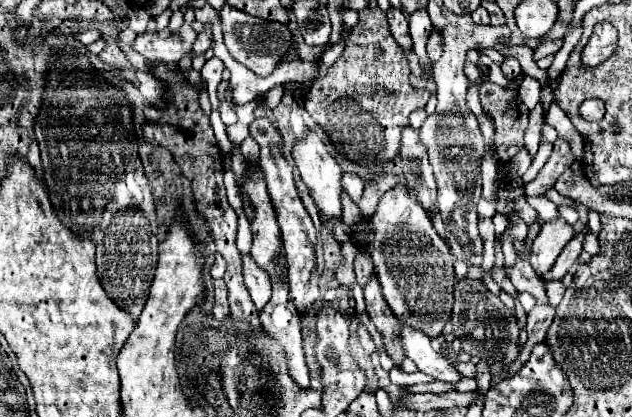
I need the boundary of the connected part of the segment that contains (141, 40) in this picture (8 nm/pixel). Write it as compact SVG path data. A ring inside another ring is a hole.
M185 24L183 26L183 32L177 30L151 30L151 32L141 32L135 36L135 42L133 42L133 50L137 50L141 56L145 56L147 60L161 60L169 66L175 66L185 54L191 54L191 56L197 56L193 52L193 40L195 40L195 30Z

